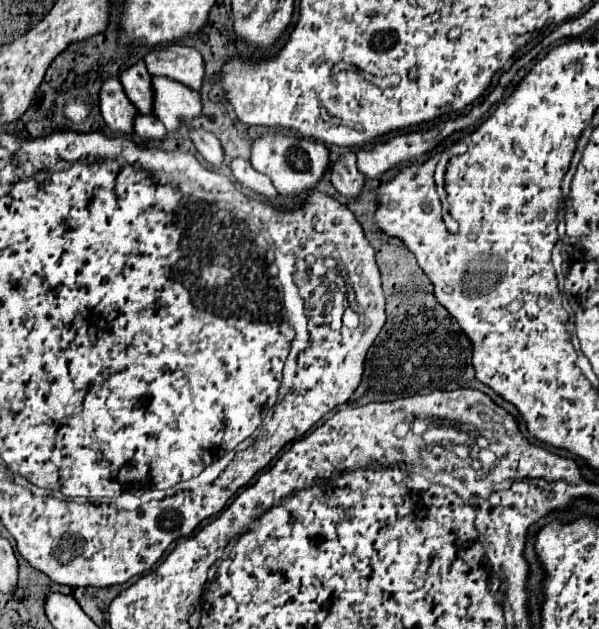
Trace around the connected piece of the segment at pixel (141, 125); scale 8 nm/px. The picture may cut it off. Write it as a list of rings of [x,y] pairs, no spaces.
[[[138,113],[134,119],[134,133],[142,139],[164,139],[166,129],[154,115],[142,115]]]

